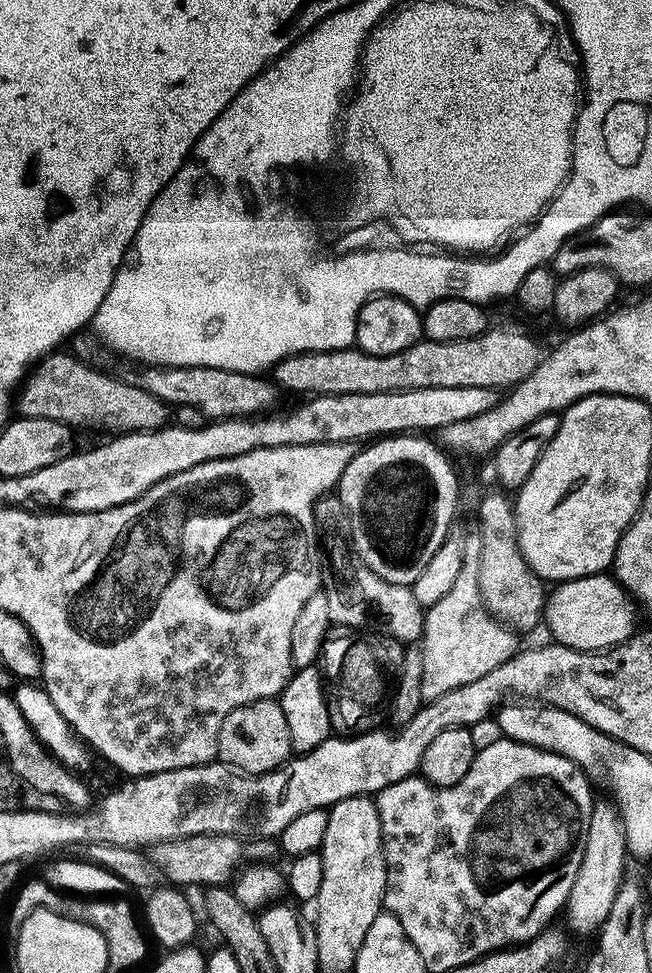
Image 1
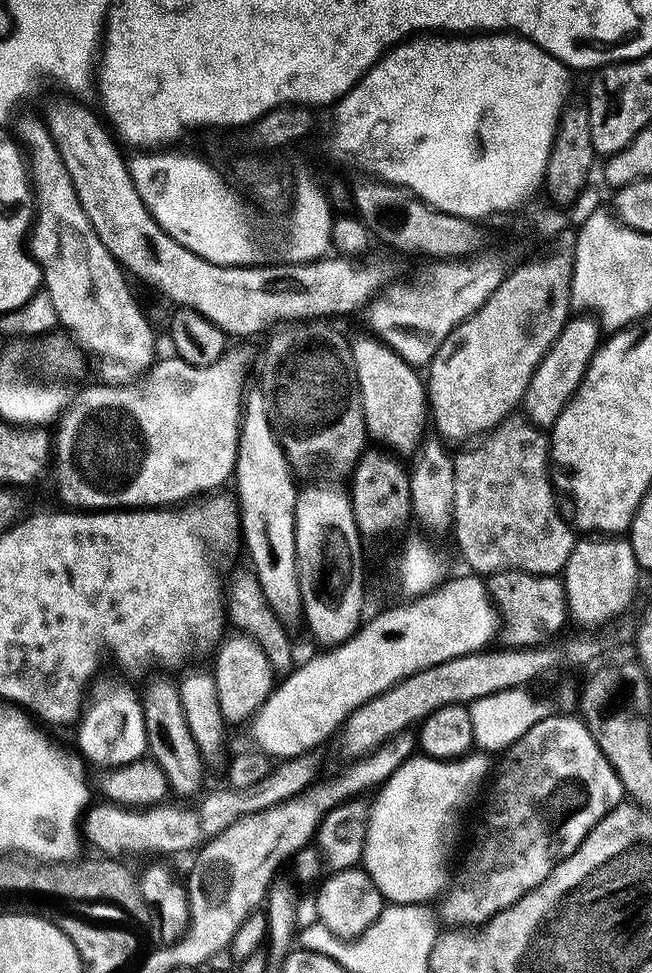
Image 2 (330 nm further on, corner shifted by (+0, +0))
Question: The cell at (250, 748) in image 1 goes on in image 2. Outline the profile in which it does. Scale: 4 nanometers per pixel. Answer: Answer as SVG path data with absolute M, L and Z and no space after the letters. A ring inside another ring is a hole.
M229 635L219 645L218 651L215 653L215 655L217 654L216 670L214 669L222 714L227 723L232 726L234 724L247 725L260 711L260 707L272 696L274 687L274 673L262 646L258 646L258 642L251 636L235 635Z

